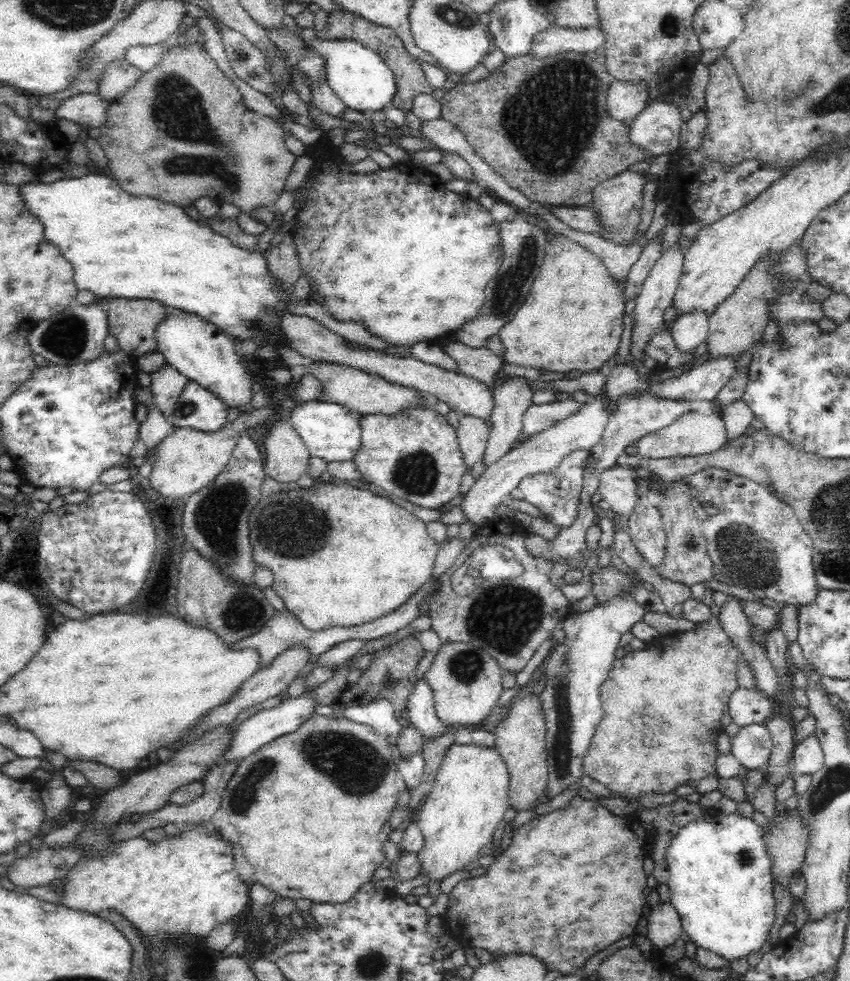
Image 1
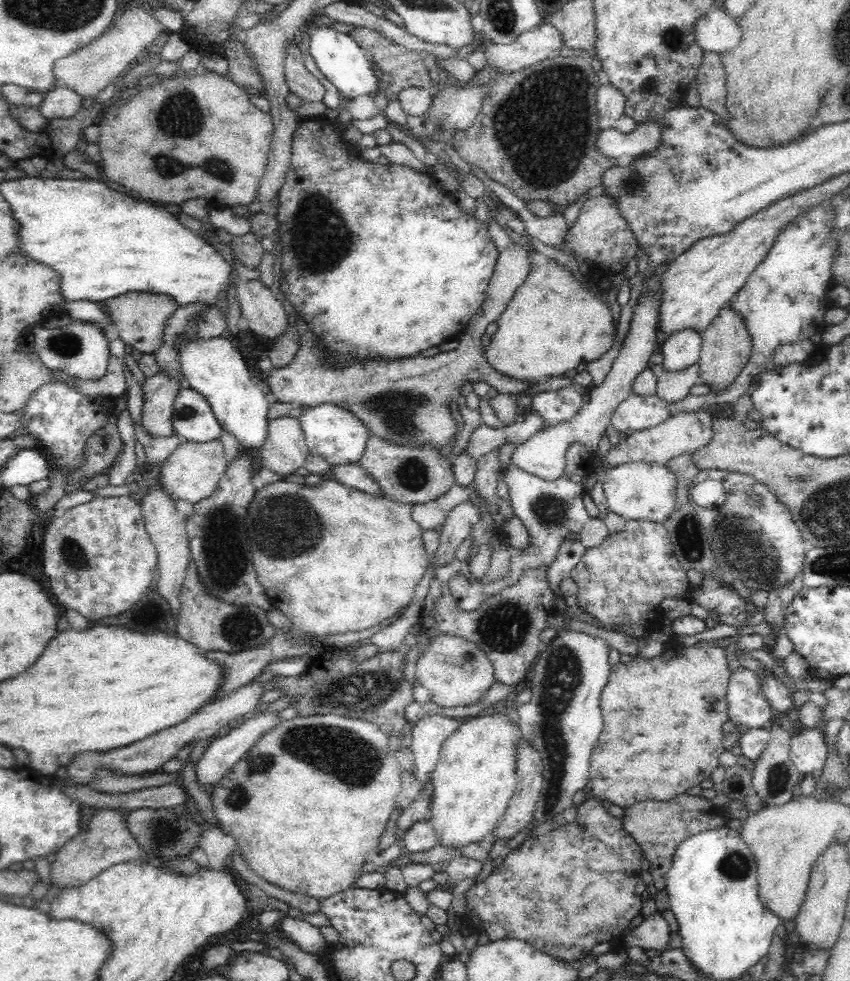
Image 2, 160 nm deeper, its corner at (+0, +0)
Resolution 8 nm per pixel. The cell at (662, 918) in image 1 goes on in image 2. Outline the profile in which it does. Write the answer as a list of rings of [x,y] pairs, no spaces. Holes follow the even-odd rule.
[[[657,911],[653,915],[644,918],[636,928],[628,931],[622,943],[628,948],[639,946],[641,949],[664,951],[667,949],[670,932],[668,922]]]

